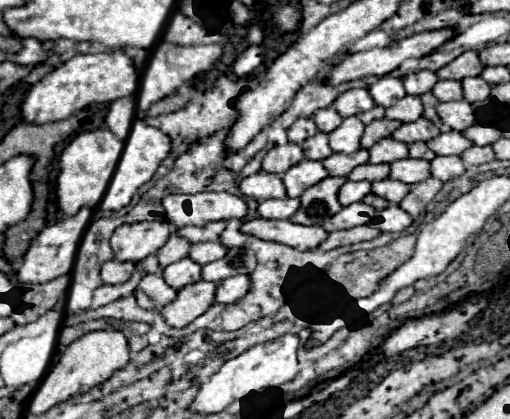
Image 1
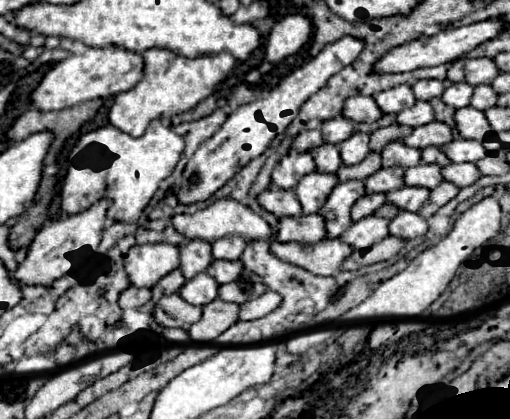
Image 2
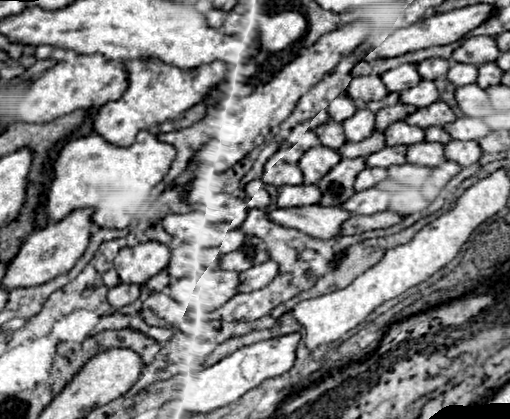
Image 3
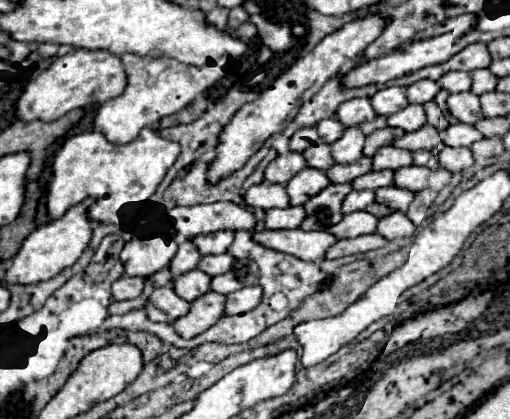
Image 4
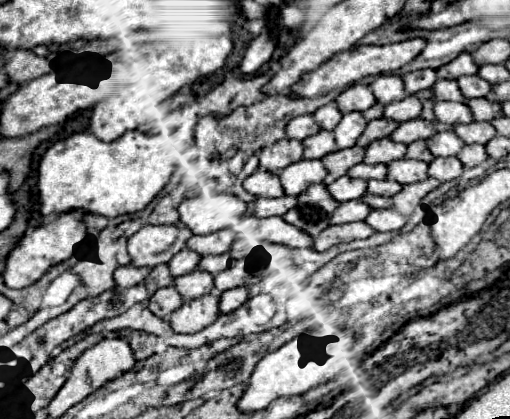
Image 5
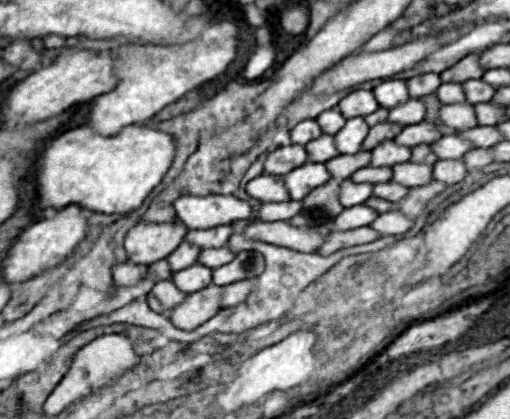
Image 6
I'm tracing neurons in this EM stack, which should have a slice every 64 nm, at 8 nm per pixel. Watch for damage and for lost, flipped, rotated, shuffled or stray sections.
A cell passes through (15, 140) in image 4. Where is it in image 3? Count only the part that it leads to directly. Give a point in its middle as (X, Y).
(40, 139)

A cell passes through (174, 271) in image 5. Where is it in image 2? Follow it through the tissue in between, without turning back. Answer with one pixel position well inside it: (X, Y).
(195, 256)

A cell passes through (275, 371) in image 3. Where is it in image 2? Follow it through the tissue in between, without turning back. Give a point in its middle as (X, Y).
(211, 385)

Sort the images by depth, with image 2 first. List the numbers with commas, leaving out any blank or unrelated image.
2, 3, 4, 1, 6, 5

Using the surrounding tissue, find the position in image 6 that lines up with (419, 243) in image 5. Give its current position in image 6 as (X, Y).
(422, 248)

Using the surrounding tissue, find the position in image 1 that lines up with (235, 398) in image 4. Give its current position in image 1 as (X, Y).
(230, 387)

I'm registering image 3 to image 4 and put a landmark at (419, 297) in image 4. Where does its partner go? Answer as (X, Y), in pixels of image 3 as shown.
(423, 291)

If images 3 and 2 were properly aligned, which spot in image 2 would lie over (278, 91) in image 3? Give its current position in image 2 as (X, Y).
(284, 96)

